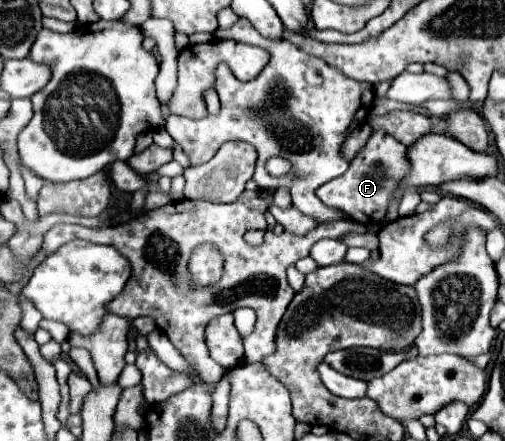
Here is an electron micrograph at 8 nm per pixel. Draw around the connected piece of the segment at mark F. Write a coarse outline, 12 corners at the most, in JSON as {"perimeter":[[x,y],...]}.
{"perimeter":[[372,132],[324,204],[360,224],[380,222],[408,172],[406,146]]}

